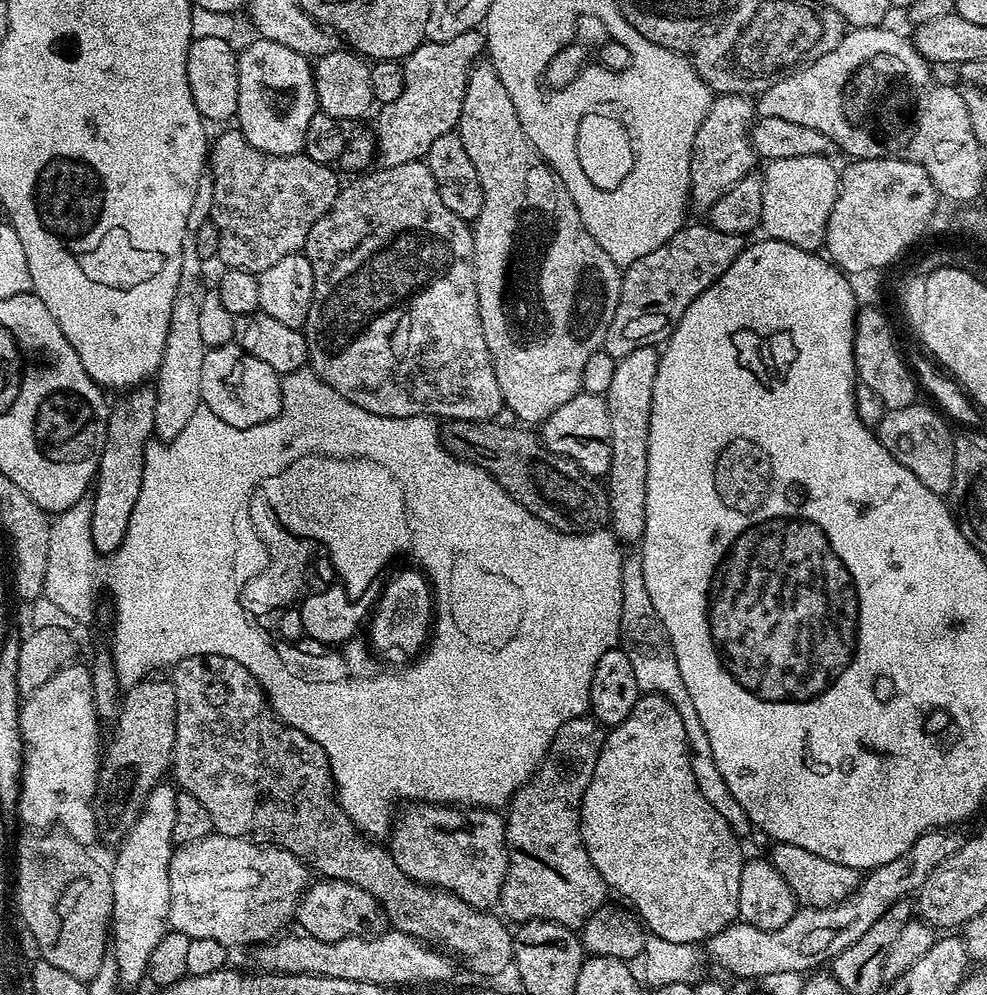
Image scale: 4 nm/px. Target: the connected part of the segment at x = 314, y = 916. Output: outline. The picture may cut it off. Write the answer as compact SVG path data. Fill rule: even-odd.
M320 878L317 881L317 884L316 881L309 883L294 915L295 923L300 923L307 935L322 942L338 942L351 936L367 936L381 927L382 909L366 890L331 878Z

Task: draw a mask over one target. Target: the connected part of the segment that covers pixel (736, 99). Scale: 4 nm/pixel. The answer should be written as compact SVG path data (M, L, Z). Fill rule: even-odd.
M720 94L713 99L702 126L698 126L698 134L694 134L690 162L690 204L693 209L712 208L714 202L726 194L726 190L730 190L747 172L757 167L758 157L750 139L753 120L753 105L745 97Z

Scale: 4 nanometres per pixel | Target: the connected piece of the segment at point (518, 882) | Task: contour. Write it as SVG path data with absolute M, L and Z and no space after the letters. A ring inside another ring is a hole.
M587 715L567 720L552 739L549 753L541 766L513 793L506 808L508 873L498 901L509 921L553 920L556 924L580 930L594 913L605 907L607 900L604 899L610 896L610 889L602 874L598 874L594 862L590 862L590 854L580 833L580 807L586 786L590 786L590 778L594 778L594 766L598 762L605 735L605 729Z

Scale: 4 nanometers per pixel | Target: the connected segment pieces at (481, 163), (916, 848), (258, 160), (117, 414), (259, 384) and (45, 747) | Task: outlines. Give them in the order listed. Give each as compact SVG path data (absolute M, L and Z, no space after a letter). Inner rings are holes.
M477 63L468 74L468 85L460 111L458 133L462 138L462 146L466 146L466 154L470 157L470 162L474 162L474 170L478 170L478 182L482 184L482 210L472 228L474 274L478 290L478 314L482 318L482 334L486 338L486 346L490 350L498 386L502 390L504 408L512 411L520 419L517 421L525 425L539 425L550 414L554 414L554 410L558 410L562 402L570 402L570 398L574 398L576 393L581 391L582 366L586 366L590 354L601 351L606 338L606 330L614 318L614 310L618 306L620 297L622 268L621 265L613 262L610 254L606 254L606 250L602 250L602 246L598 246L598 242L594 242L594 238L582 222L578 206L574 206L574 198L570 198L570 190L566 190L562 178L558 178L556 171L540 157L538 150L530 142L528 134L522 130L522 122L518 122L518 114L514 110L514 102L510 102L510 94L506 94L506 86L502 86L491 63Z
M933 830L922 834L906 850L882 866L871 869L861 879L848 899L829 908L801 907L786 922L786 926L767 932L743 922L729 924L706 941L706 948L716 964L721 964L728 972L736 976L757 976L763 978L779 972L797 972L808 974L827 965L833 956L842 954L846 946L854 946L894 902L909 899L919 893L920 888L930 878L932 871L946 858L950 858L960 849L962 836L956 830Z
M238 130L224 132L217 140L215 137L210 144L210 175L213 180L214 190L210 219L218 226L218 250L216 254L219 263L224 263L223 267L225 269L237 268L243 272L259 274L265 272L270 266L274 266L274 262L282 262L282 258L297 255L297 253L303 249L306 238L310 234L310 226L314 226L314 222L318 222L318 218L322 218L322 214L326 214L326 210L330 210L330 206L336 200L336 195L340 193L342 180L339 180L339 178L331 172L332 170L329 165L314 162L303 154L294 156L267 156L265 152L259 152L256 148L249 146L246 138Z
M136 386L125 391L117 404L111 405L108 414L108 440L98 457L94 491L90 496L92 517L90 534L97 553L111 554L122 542L138 490L142 490L144 450L153 439L155 428L156 390L152 386Z
M235 342L209 348L202 362L201 398L203 407L208 408L226 426L249 428L262 422L270 422L282 410L281 373L270 370L266 362L246 354Z
M73 662L68 667L63 668L62 671L56 672L48 681L43 684L38 690L34 690L32 695L23 701L20 709L21 718L21 738L24 741L24 759L23 772L26 778L21 778L20 800L18 816L21 821L28 823L32 828L40 828L36 830L48 830L51 824L61 824L63 835L68 836L71 840L78 840L81 842L89 842L95 836L98 836L98 829L96 827L96 782L100 774L100 765L102 763L102 740L100 744L100 728L96 725L98 721L98 713L96 704L94 703L94 694L92 693L92 672L89 669L84 669L80 662Z

